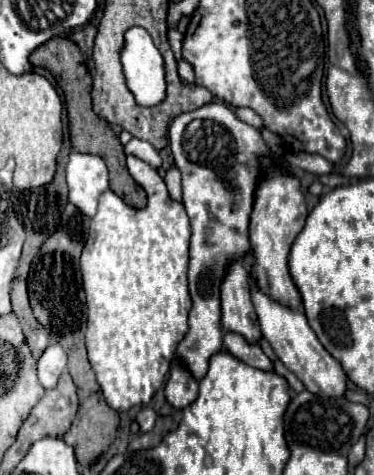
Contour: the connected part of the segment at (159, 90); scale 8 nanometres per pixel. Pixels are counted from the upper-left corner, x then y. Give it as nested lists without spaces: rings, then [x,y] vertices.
[[[131,27],[125,33],[125,47],[121,53],[121,63],[123,63],[123,73],[127,79],[127,87],[131,89],[131,93],[135,95],[137,103],[143,107],[151,107],[157,105],[165,99],[165,65],[163,65],[163,57],[159,53],[159,49],[153,45],[151,37],[147,35],[147,31],[143,31],[141,27]]]

